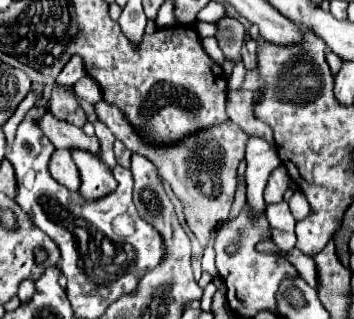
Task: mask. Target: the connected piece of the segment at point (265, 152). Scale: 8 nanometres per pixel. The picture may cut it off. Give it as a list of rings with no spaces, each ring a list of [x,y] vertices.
[[[251,138],[247,142],[245,160],[246,202],[251,208],[251,218],[255,218],[266,209],[263,198],[265,184],[269,180],[269,174],[281,164],[281,160],[275,146],[267,144],[263,138]]]

